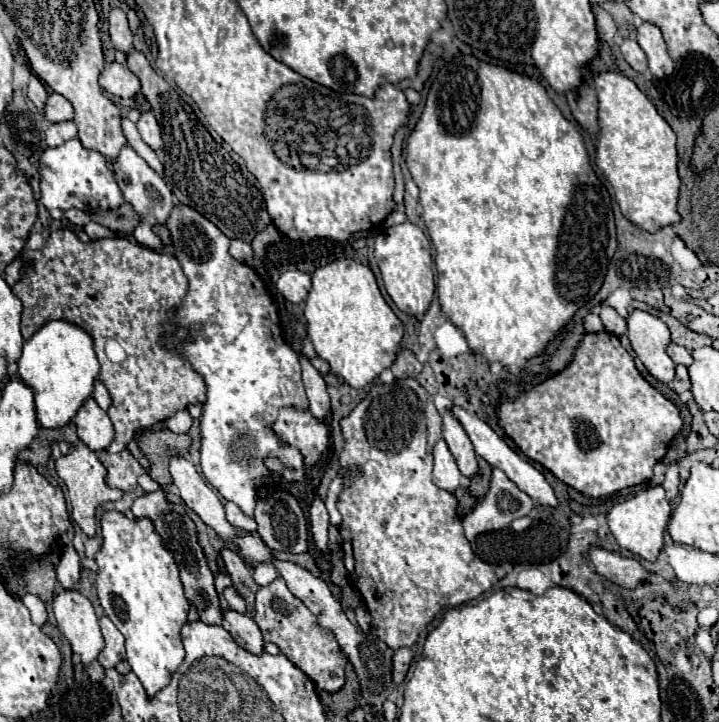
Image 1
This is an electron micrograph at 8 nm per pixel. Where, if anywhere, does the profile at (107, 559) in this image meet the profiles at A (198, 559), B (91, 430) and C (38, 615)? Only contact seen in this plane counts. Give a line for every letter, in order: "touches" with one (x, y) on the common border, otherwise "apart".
A: touches (170, 549)
B: apart
C: apart

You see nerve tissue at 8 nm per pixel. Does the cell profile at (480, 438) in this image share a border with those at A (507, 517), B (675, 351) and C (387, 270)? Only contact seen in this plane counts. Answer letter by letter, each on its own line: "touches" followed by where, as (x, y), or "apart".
A: touches (513, 482)
B: apart
C: apart

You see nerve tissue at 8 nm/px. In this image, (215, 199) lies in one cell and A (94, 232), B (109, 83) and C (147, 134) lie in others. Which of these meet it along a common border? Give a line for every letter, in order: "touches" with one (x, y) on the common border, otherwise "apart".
A: apart
B: touches (134, 73)
C: touches (160, 128)

